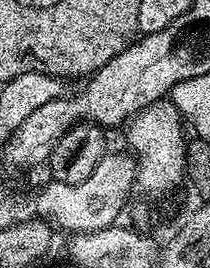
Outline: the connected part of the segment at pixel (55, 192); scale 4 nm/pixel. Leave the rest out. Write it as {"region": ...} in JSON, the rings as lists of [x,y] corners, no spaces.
{"region":[[[105,154],[102,162],[94,166],[94,174],[90,174],[90,178],[85,178],[83,182],[77,184],[48,182],[36,196],[35,215],[57,229],[65,228],[68,234],[96,232],[115,225],[121,219],[120,211],[128,200],[128,191],[133,191],[138,164],[131,155],[112,155]]]}

